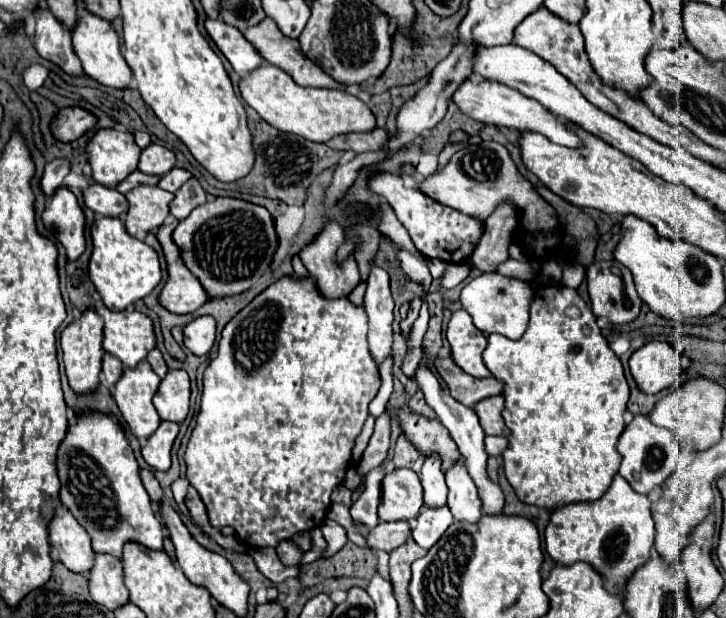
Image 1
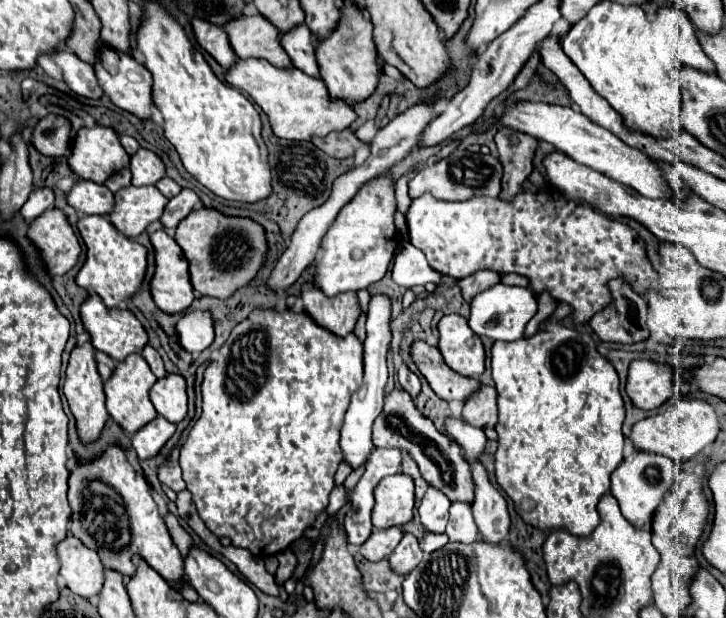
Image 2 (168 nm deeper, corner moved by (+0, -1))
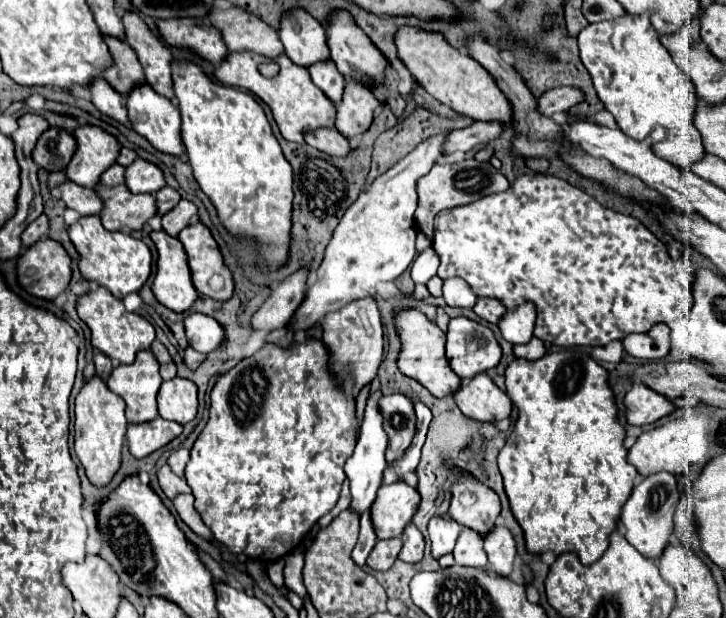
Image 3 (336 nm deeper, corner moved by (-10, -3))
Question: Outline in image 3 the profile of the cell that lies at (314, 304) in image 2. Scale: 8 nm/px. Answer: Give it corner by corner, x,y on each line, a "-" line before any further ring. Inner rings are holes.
358,299
342,307
340,311
328,313
322,319
322,331
322,341
326,343
332,355
332,369
338,375
338,379
342,379
344,391
350,395
358,393
366,383
370,383
376,377
378,365
382,361
382,325
376,299

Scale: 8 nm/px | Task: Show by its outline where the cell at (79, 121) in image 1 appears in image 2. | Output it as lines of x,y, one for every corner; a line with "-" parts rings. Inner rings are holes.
46,115
34,125
30,143
46,157
64,155
70,147
70,121
60,115

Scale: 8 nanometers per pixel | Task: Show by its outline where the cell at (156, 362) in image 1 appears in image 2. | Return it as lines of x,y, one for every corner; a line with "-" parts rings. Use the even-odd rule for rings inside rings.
146,345
146,347
144,347
144,351
142,351
142,355
144,355
144,359
148,361
148,365
150,365
152,373
154,373
158,379
166,375
166,371
164,371
164,363
162,363
162,357
160,357
160,353
158,353
154,347

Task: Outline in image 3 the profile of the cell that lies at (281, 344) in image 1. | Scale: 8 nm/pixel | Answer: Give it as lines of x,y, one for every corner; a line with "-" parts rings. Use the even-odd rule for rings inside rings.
306,339
304,343
292,343
290,347
280,347
276,343
264,343
262,349
258,349
252,357
246,357
238,361
236,367
232,367
228,373
220,375
212,393
210,393
212,405
210,405
210,419
196,439
192,451
190,451
190,461
186,465
186,481
192,487
192,493
196,497
196,511
200,513
202,521
208,525
216,541
228,547
232,553
242,553
252,559
264,559
264,561
274,561
296,549
304,537
310,533
310,529
316,525
316,521
326,515
338,501
342,483
346,479
344,475
344,461
350,457
356,445
356,431
358,431
358,417
356,417
356,399
348,395
340,381
334,377
330,369
330,351
320,339

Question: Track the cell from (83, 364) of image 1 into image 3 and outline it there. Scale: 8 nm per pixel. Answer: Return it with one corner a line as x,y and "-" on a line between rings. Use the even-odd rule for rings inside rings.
96,375
84,381
76,397
76,423
74,423
74,441
76,455
86,469
86,475
96,485
106,485
120,467
120,451
124,445
124,435
128,421
124,417
124,403
118,395
114,395
102,379

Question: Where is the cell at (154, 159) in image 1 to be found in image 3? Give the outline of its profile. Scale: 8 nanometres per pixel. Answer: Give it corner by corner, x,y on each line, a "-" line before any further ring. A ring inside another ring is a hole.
136,159
126,171
126,185
132,193
156,193
166,185
166,181
158,165
146,159

